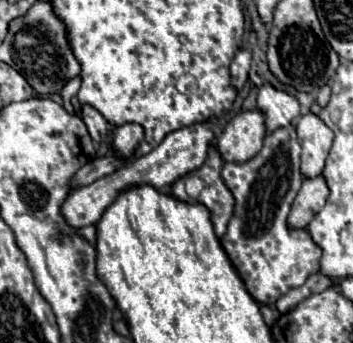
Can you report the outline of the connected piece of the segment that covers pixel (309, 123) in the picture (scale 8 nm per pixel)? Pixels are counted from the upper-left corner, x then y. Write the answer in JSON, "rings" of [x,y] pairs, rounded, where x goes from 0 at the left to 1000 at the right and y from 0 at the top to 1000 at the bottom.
{"rings":[[[867,329],[867,335],[844,341],[839,388],[844,388],[844,411],[856,423],[856,510],[895,516],[918,493],[924,446],[935,440],[946,388],[890,329]]]}

